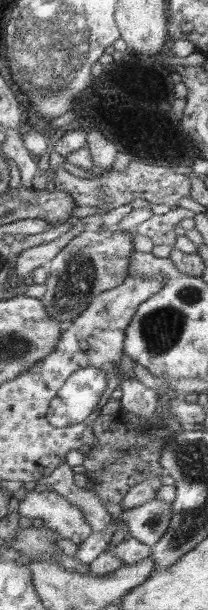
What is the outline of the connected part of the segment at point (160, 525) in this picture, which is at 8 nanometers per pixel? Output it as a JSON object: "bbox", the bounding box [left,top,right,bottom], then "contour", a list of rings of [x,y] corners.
{"bbox":[119,498,172,547],"contour":[[[154,498],[147,504],[127,509],[119,518],[126,522],[132,541],[153,547],[168,529],[172,514],[172,503]]]}

